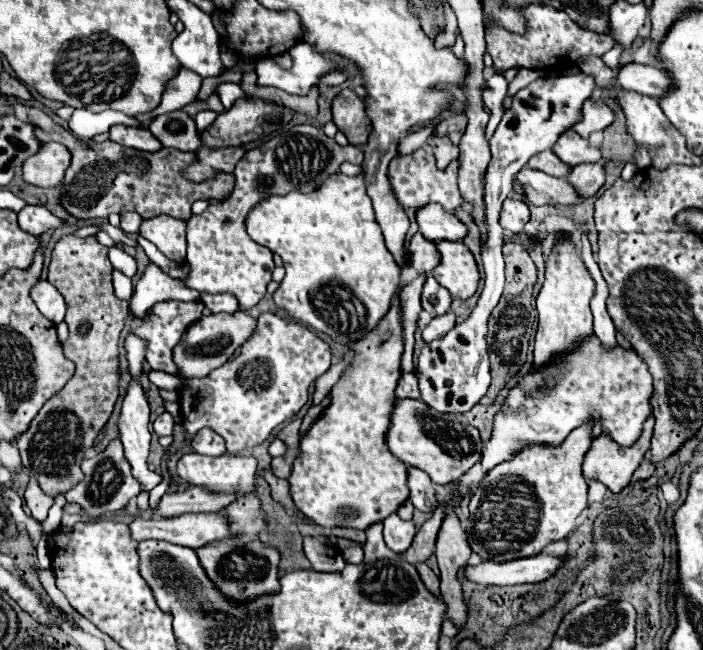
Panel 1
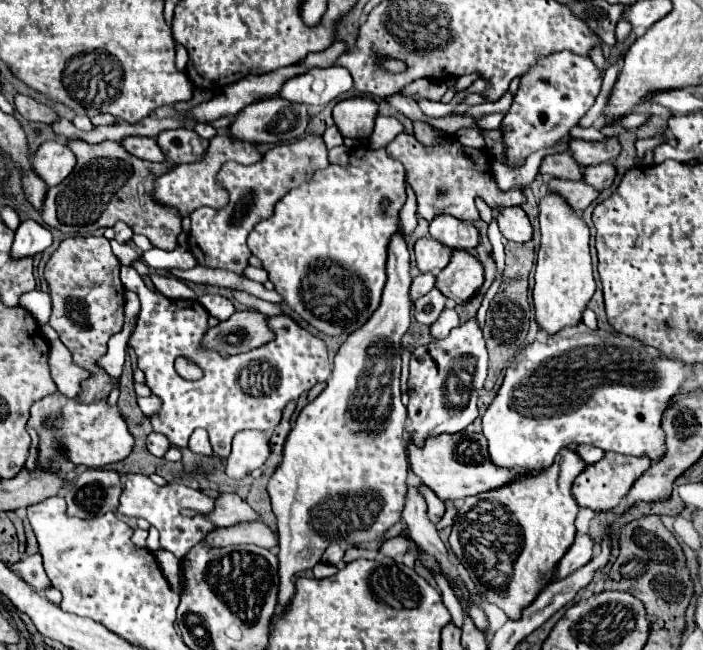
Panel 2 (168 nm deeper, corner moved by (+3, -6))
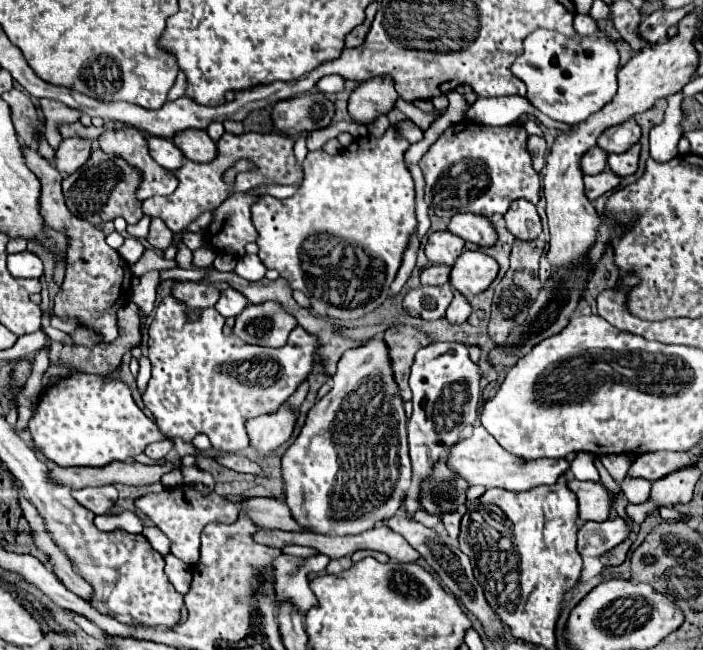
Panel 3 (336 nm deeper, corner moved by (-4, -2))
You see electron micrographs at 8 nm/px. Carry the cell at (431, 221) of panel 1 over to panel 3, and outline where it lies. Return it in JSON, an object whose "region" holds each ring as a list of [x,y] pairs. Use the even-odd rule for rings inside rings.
{"region":[[[456,214],[452,216],[448,230],[478,246],[494,246],[498,240],[498,232],[494,230],[492,222],[480,214]]]}

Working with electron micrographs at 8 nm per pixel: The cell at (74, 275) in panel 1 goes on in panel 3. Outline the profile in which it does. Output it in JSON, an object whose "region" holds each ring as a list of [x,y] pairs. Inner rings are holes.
{"region":[[[24,150],[24,158],[28,168],[38,176],[42,182],[42,216],[46,224],[68,238],[68,268],[64,282],[60,286],[60,292],[54,298],[54,314],[60,318],[74,318],[80,326],[92,328],[102,334],[106,342],[112,342],[118,338],[118,324],[116,324],[116,312],[130,302],[132,294],[132,270],[130,266],[120,258],[116,250],[112,250],[106,244],[106,236],[102,230],[98,230],[94,224],[74,216],[62,196],[62,176],[60,172],[46,162],[36,150]]]}

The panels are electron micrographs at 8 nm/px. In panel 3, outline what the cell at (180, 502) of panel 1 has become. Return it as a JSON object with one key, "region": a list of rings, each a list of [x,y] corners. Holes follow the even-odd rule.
{"region":[[[252,498],[240,504],[240,510],[248,510],[260,526],[268,530],[288,530],[288,532],[304,532],[302,528],[290,514],[288,506],[284,502],[272,500],[272,498]]]}

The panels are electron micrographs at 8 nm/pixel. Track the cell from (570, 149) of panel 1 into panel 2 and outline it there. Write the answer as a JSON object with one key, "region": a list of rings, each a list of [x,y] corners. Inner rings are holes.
{"region":[[[573,138],[567,142],[567,150],[573,154],[575,162],[581,166],[591,166],[613,160],[619,154],[619,142],[617,138],[609,138],[605,142],[585,142]]]}

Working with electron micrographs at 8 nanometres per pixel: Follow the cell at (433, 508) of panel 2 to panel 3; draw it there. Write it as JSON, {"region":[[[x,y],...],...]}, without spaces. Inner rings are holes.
{"region":[[[458,512],[444,514],[444,518],[442,518],[442,522],[444,522],[446,530],[448,530],[448,536],[454,538],[454,540],[458,538],[458,532],[460,532],[460,520],[462,520],[462,516]]]}

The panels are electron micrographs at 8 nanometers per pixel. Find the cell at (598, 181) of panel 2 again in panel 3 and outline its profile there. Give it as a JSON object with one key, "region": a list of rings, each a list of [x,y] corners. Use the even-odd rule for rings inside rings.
{"region":[[[634,144],[630,150],[626,150],[622,154],[610,154],[608,166],[618,176],[630,176],[638,170],[638,158],[640,158],[640,144]]]}

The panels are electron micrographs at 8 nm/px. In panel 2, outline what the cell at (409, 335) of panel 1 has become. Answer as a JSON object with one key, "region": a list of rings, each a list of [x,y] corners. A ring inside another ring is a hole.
{"region":[[[419,274],[419,276],[415,276],[413,284],[411,284],[411,300],[415,302],[417,298],[421,298],[429,290],[433,290],[433,286],[435,286],[435,276],[433,274]]]}

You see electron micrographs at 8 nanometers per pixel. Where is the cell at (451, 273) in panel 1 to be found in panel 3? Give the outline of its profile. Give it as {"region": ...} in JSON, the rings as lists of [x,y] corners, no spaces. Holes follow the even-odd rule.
{"region":[[[464,250],[450,272],[450,284],[464,296],[484,292],[498,274],[498,262],[478,250]]]}

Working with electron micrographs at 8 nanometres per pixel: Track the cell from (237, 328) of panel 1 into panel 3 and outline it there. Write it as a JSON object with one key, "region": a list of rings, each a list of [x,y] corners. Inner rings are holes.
{"region":[[[262,302],[246,306],[246,310],[236,316],[234,334],[248,344],[280,348],[296,326],[296,318],[278,302]]]}

